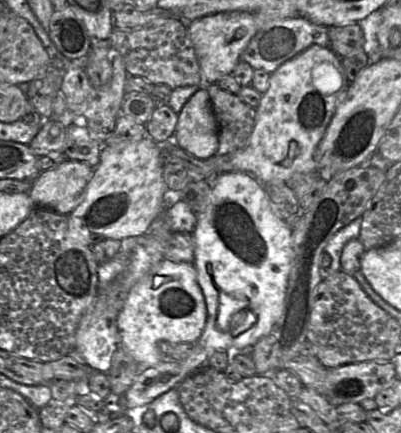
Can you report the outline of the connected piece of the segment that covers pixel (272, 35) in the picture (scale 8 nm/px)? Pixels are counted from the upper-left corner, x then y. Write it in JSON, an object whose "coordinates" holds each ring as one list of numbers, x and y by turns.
{"coordinates":[[301,16,275,20,267,23,256,33,241,54,241,60,250,64,254,70,263,69,272,74,284,62,313,45,329,47,328,27]]}

